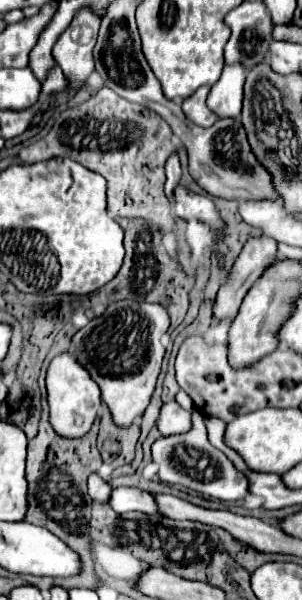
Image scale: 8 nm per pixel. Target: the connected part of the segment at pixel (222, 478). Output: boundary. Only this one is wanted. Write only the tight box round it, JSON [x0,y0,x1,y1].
[152,411,248,501]

